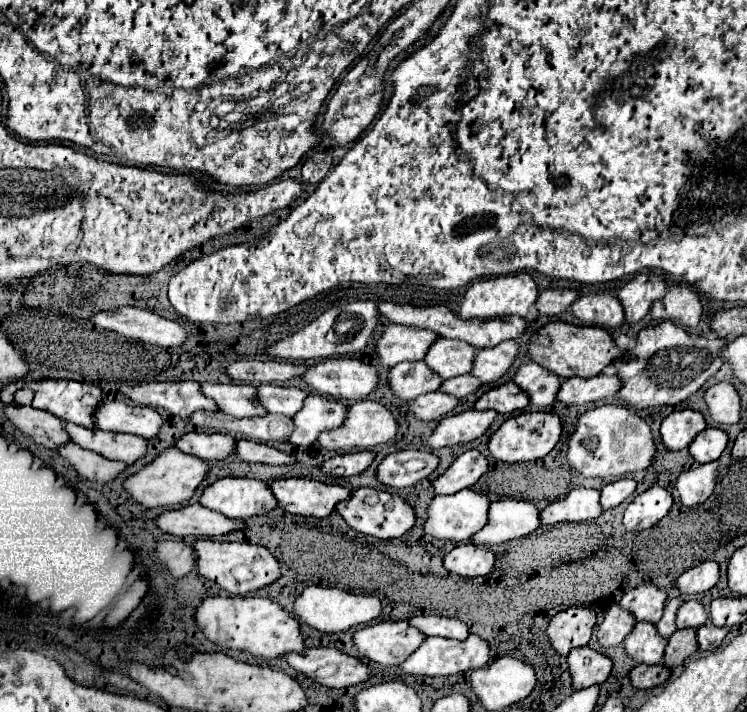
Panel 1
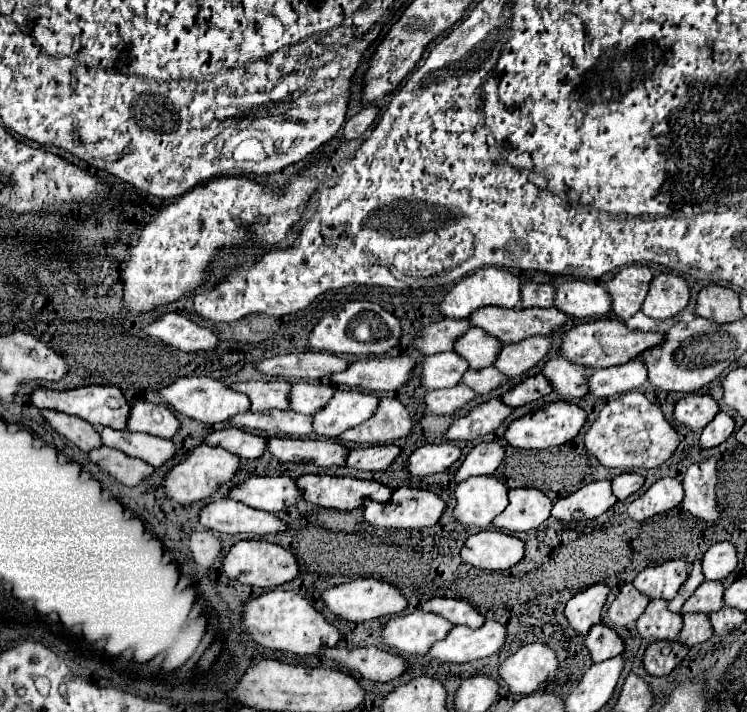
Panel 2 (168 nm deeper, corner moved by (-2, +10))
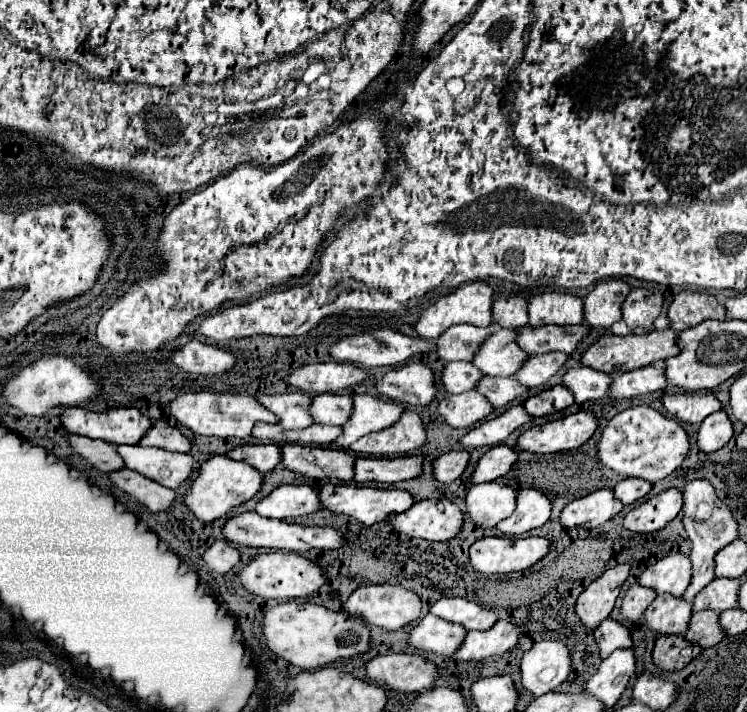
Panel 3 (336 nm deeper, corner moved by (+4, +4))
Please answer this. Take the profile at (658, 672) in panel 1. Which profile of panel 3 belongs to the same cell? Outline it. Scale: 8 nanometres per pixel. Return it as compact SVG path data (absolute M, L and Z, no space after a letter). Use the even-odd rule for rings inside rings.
M668 634L668 636L658 636L656 638L656 646L654 646L654 664L664 668L664 670L682 670L684 666L688 666L690 660L694 660L700 654L700 646L694 646L692 656L684 658L680 656L680 650L686 646L688 642L684 640L684 636L680 634Z

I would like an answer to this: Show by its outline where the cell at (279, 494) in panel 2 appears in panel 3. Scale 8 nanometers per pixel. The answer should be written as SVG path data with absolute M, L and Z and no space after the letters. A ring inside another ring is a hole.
M280 486L270 496L258 502L258 514L266 518L290 520L314 514L322 508L316 488L310 486Z

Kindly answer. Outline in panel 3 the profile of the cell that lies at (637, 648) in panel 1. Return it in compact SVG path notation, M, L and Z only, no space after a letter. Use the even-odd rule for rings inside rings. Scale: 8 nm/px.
M658 594L644 614L644 624L658 634L686 634L692 618L692 602L670 594Z

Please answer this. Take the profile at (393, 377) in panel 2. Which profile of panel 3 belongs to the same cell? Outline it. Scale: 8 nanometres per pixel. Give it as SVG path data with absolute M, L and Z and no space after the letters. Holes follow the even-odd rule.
M422 362L390 370L376 386L386 398L410 406L428 406L436 396L436 376Z

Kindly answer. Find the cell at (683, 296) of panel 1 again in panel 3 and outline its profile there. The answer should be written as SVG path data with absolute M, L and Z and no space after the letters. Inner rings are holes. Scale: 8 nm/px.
M640 288L632 290L622 304L622 320L630 328L630 332L652 330L652 322L662 312L664 298L656 288Z

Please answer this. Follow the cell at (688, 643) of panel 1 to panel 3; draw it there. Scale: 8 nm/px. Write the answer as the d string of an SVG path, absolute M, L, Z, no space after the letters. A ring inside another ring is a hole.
M714 610L696 612L686 632L686 640L692 644L700 644L702 648L716 646L718 642L724 640L724 636L726 632L720 626L720 612L714 612Z

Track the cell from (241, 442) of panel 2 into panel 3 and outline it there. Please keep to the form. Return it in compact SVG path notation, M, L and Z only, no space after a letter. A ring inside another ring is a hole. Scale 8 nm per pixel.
M246 444L230 450L228 456L234 460L248 462L262 474L272 472L282 462L282 452L280 452L280 446L276 444Z

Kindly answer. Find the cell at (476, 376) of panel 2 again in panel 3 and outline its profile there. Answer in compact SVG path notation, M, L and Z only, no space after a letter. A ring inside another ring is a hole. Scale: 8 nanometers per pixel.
M484 376L484 380L480 380L480 394L488 396L488 400L492 402L494 408L502 408L508 406L512 400L516 400L518 396L522 396L524 392L528 392L526 386L522 386L516 378L492 378L492 376Z

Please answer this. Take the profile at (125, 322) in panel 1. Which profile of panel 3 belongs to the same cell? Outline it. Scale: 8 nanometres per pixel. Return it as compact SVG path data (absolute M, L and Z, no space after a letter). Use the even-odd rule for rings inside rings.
M192 340L186 346L172 352L172 362L188 374L220 376L220 374L234 372L236 356L230 354L228 350Z

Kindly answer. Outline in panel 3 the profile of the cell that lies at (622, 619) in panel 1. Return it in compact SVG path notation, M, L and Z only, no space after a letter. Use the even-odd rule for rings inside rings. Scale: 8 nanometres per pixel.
M638 582L632 584L630 590L626 592L626 596L622 600L622 608L620 608L624 620L640 622L646 608L654 602L654 598L656 598L656 592L652 588L646 588L646 586L638 584Z

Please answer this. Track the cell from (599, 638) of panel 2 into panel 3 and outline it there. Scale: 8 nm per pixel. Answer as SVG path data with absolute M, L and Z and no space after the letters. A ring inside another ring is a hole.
M606 618L594 630L594 638L596 638L598 646L600 646L602 658L606 658L608 654L612 654L618 648L630 648L632 646L632 634L630 634L630 630L624 624L612 620L612 618Z

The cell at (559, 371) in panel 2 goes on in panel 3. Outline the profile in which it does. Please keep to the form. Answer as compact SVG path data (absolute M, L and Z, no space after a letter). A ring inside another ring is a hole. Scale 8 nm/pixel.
M586 366L570 368L564 376L564 386L572 390L576 404L584 404L608 396L612 386L612 376Z

